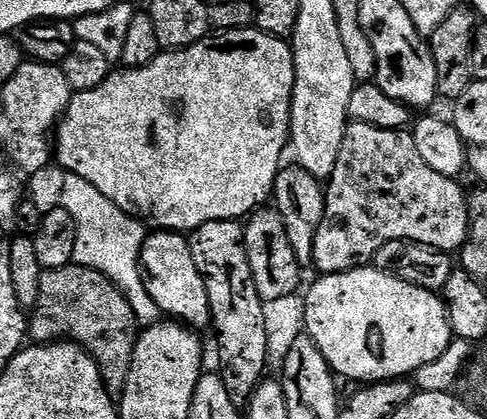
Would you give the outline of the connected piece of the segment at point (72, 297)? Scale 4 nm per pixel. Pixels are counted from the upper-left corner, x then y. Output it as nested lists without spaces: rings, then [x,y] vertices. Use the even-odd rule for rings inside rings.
[[[73,263],[63,268],[48,268],[40,278],[40,294],[36,306],[28,316],[28,336],[34,344],[52,344],[55,342],[73,342],[81,344],[91,356],[102,375],[108,394],[121,397],[128,382],[128,370],[132,366],[134,342],[140,331],[140,325],[128,298],[104,274],[88,266]]]

